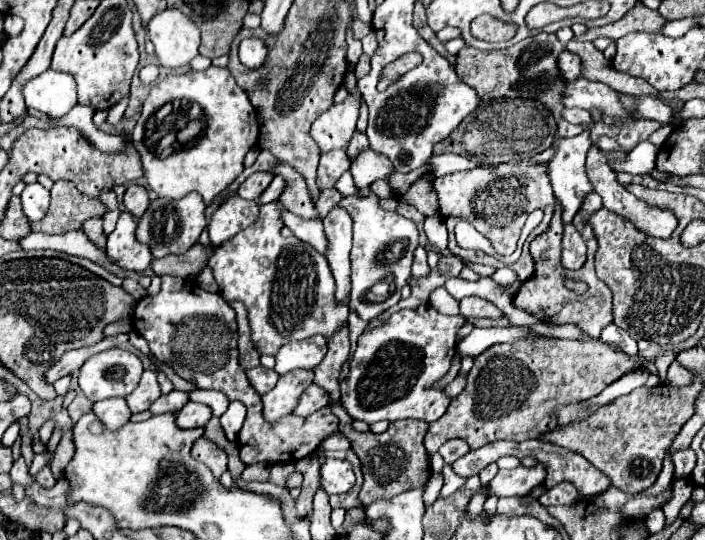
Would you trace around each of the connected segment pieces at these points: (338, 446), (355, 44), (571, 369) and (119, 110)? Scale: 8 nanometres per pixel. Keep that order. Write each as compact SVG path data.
M336 432L328 438L324 438L324 442L320 442L320 450L322 452L334 452L334 450L348 450L350 442L342 432Z
M350 22L347 30L347 37L346 37L346 42L347 42L347 55L346 55L346 60L348 65L356 65L358 62L360 56L363 53L362 50L362 43L360 40L354 38L353 32L352 32L352 24L353 22Z
M524 338L516 342L494 344L474 358L474 366L470 368L466 378L466 388L450 402L446 414L436 422L428 424L424 446L430 454L434 454L446 440L452 438L466 440L472 450L482 448L488 442L496 442L496 440L524 442L524 440L538 438L540 434L556 428L552 410L558 404L570 404L570 402L594 398L608 384L616 382L626 372L636 368L646 368L646 362L640 364L638 360L628 358L618 348L602 344L598 340L582 342L582 340L560 340L560 338Z
M125 97L120 102L118 102L118 104L114 105L112 108L109 109L107 117L108 124L114 126L120 121L128 106L128 102L129 102L129 97Z

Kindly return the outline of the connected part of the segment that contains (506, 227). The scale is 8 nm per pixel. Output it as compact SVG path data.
M520 160L520 162L508 162L500 166L478 166L472 170L448 174L442 178L434 178L434 190L438 194L438 212L444 218L444 224L448 228L448 250L458 256L462 262L474 262L474 264L490 264L500 268L502 262L496 258L474 252L474 250L462 250L454 240L454 226L458 220L470 222L480 234L490 238L492 246L496 250L506 250L500 254L512 254L516 250L516 242L520 238L522 226L530 212L536 208L544 210L546 216L554 214L556 198L552 194L550 178L548 178L548 164L536 164L532 160Z

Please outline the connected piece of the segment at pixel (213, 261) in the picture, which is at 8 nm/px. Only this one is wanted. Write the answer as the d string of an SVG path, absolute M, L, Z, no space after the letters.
M278 202L262 204L258 220L232 240L220 244L208 260L224 300L242 300L248 308L252 326L252 342L260 354L276 354L290 340L308 336L324 336L340 330L348 322L346 304L336 304L332 272L328 260L302 240L282 238L280 222L282 206Z

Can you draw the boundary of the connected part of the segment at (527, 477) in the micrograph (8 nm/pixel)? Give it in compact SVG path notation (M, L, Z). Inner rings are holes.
M544 464L534 468L518 466L514 470L500 470L488 484L488 492L502 498L502 496L526 496L534 486L542 484L546 478Z

